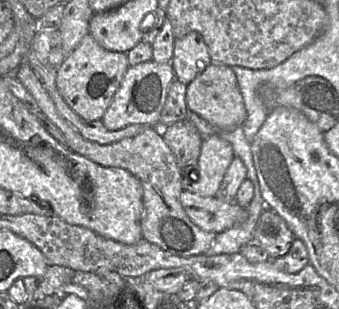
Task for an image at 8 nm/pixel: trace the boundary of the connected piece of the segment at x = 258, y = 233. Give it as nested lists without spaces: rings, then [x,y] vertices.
[[[268,206],[261,212],[253,235],[253,241],[259,243],[271,258],[286,255],[296,239],[282,217]]]

